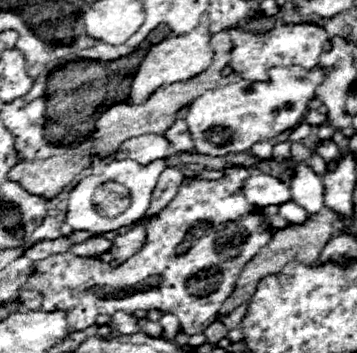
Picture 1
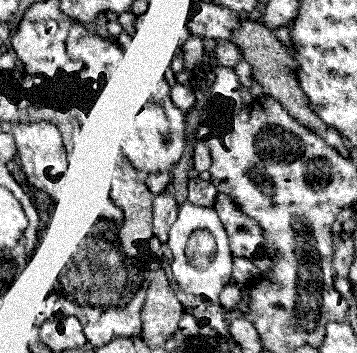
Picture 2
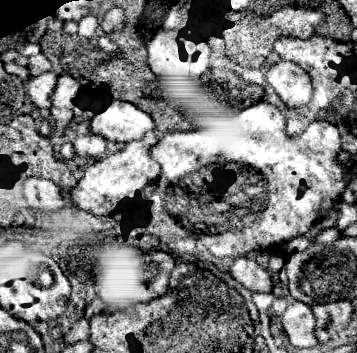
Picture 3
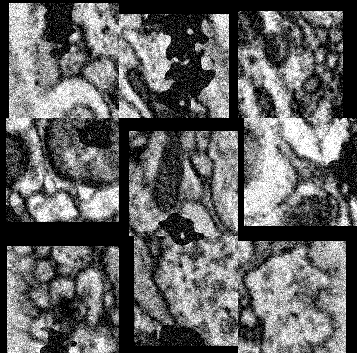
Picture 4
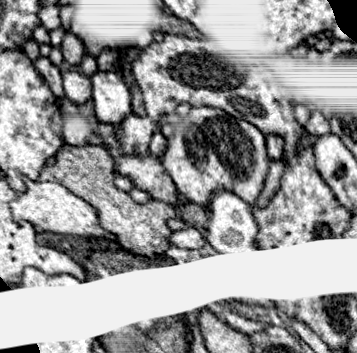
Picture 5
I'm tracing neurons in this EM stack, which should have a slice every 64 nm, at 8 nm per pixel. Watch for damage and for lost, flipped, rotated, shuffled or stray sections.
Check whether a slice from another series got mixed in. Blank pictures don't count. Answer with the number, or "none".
3

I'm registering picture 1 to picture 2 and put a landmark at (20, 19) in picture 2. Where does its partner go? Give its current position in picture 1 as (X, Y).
(310, 14)

